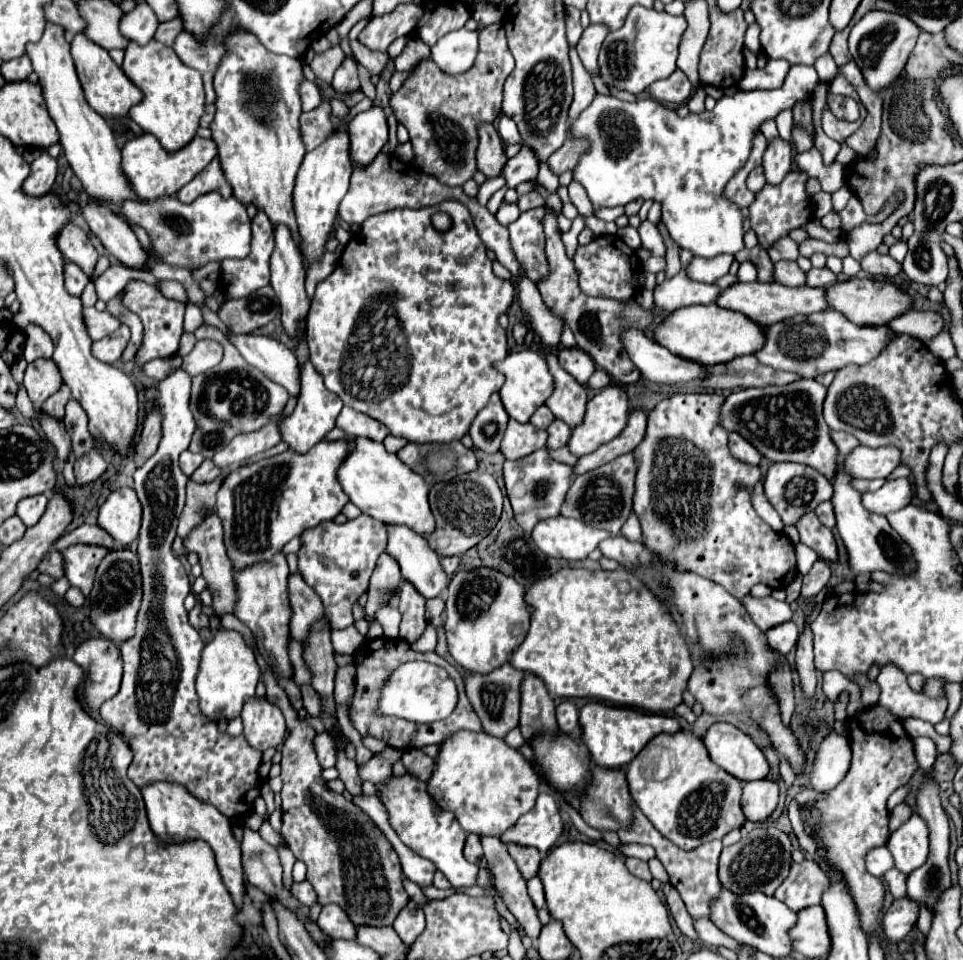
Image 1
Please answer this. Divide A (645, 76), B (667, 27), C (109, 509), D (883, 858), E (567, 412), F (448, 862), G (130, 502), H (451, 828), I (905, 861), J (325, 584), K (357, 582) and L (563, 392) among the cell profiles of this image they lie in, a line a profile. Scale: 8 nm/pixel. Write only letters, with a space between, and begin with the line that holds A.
A B
C G
D
E L
F H
I
J K

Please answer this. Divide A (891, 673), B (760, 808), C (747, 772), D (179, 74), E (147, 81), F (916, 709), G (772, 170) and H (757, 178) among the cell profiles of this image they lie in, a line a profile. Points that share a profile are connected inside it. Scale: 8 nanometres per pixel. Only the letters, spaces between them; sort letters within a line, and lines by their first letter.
A F
B
C
D E
G
H

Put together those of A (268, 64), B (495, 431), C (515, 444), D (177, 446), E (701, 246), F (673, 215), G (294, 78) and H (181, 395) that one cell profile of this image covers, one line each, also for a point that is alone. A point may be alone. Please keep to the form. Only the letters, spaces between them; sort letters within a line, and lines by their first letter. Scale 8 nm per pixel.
A G
B
C
D H
E F

